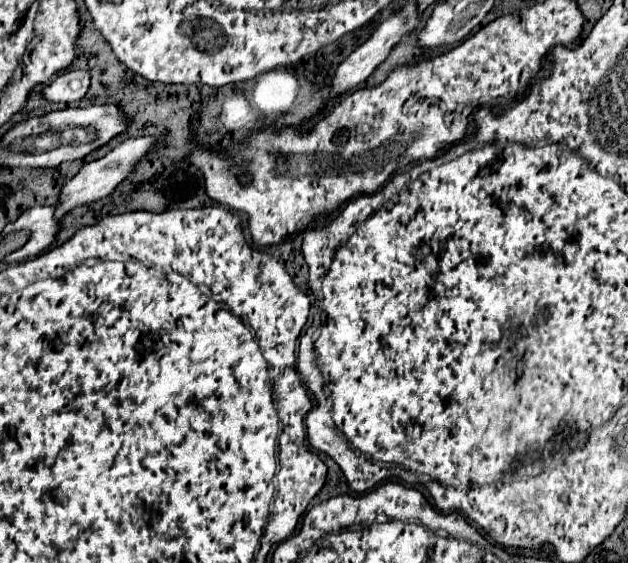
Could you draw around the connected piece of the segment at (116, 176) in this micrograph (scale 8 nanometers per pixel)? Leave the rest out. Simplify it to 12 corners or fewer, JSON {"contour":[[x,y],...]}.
{"contour":[[129,137],[65,181],[55,219],[113,193],[155,139]]}

